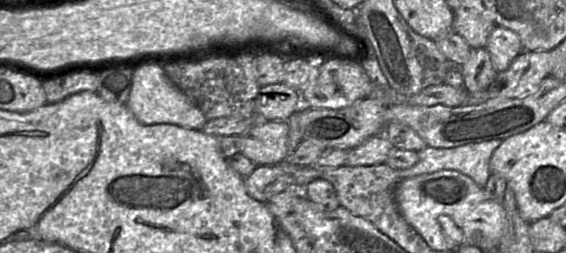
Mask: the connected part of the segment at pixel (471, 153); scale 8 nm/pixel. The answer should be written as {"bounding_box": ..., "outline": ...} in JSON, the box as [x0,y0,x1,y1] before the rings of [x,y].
{"bounding_box":[399,140,502,188],"outline":[[[488,140],[451,148],[426,147],[418,152],[418,162],[410,168],[399,169],[401,179],[440,170],[455,170],[470,177],[485,188],[491,175],[489,163],[502,140]]]}

